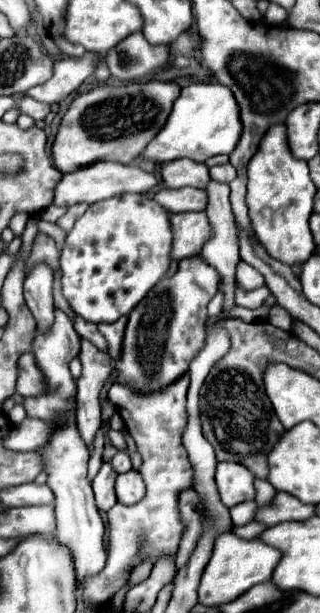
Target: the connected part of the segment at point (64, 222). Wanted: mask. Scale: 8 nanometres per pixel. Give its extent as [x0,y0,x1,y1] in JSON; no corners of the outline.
[56,203,86,231]

